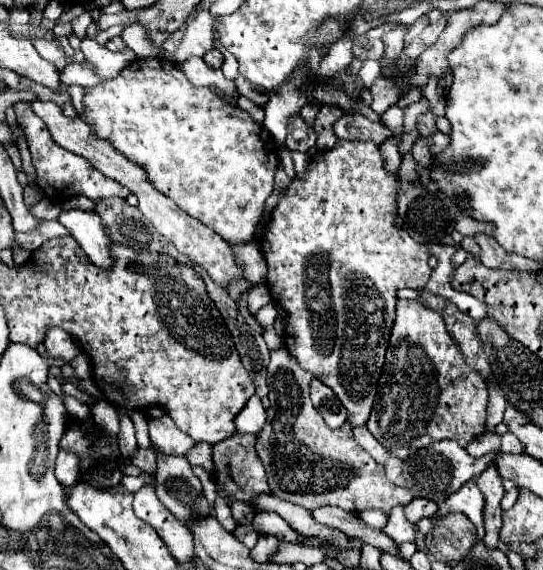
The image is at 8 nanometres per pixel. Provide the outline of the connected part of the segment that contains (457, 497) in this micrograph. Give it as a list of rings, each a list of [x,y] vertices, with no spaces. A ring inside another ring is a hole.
[[[475,480],[467,482],[467,486],[463,486],[463,490],[451,494],[451,498],[447,498],[445,502],[449,512],[461,512],[465,514],[477,528],[477,540],[483,538],[483,494],[479,490],[479,486],[475,484]]]

